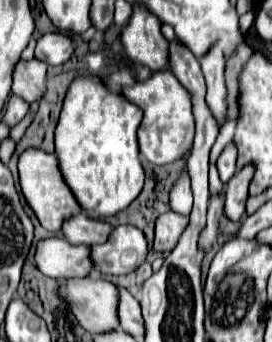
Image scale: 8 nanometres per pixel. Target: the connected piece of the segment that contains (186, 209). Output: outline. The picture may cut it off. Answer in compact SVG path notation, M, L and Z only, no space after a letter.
M185 172L171 190L171 210L179 212L179 214L189 214L191 206L193 206L193 196L191 196L191 188L189 188L189 176Z

